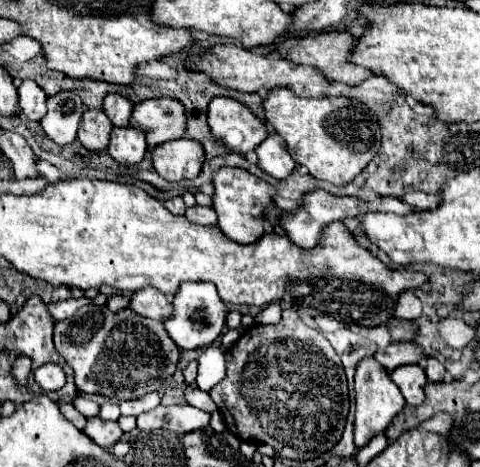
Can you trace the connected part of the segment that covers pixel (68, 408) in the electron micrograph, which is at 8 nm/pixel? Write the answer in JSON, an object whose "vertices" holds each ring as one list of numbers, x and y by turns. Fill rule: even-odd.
{"vertices":[[64,403,64,405,60,405,60,411,70,419,70,423,74,425,74,427,78,427,80,431,84,429,84,423,86,423,86,417,82,417,72,405,68,405,68,403]]}

